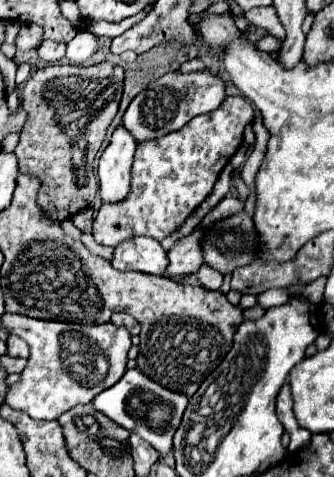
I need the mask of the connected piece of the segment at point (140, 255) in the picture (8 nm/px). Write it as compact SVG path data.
M136 237L116 247L112 265L120 271L142 271L152 275L164 275L168 257L158 241L149 237Z

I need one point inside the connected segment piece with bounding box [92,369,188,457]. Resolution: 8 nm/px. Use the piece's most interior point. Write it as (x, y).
(141, 405)

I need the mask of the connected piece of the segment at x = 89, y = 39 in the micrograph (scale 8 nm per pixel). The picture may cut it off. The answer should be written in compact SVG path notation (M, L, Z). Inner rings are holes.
M80 31L72 41L68 41L66 59L70 63L86 63L98 51L98 35L90 31Z

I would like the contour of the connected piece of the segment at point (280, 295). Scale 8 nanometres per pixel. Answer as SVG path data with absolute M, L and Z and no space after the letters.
M272 288L268 289L264 293L257 296L258 305L267 309L270 307L283 305L290 299L291 294L284 288Z

